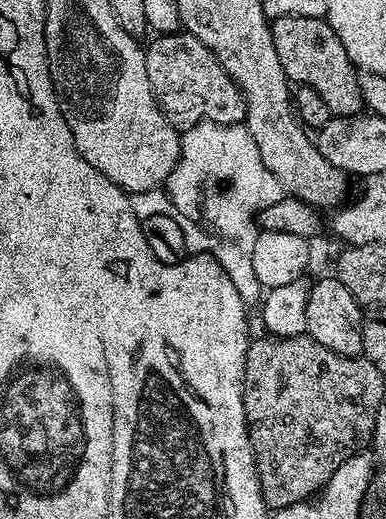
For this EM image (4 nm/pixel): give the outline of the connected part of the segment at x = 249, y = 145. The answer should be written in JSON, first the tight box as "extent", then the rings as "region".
{"extent":[131,121,285,305],"region":[[[205,121],[181,134],[180,159],[164,186],[132,195],[131,201],[141,220],[154,217],[154,213],[174,217],[186,237],[189,252],[214,256],[234,281],[238,297],[245,305],[256,305],[261,302],[262,288],[258,277],[254,277],[254,241],[258,234],[254,216],[285,195],[278,177],[266,169],[247,126]]]}

